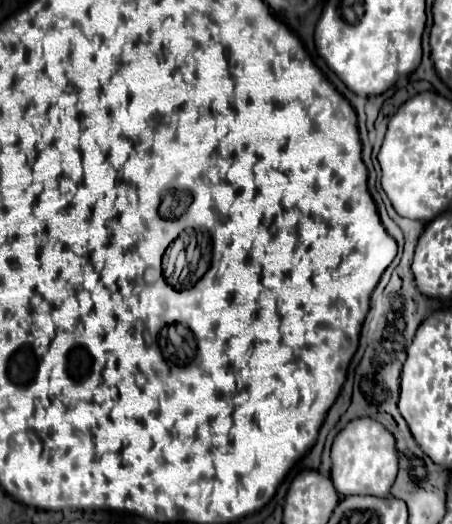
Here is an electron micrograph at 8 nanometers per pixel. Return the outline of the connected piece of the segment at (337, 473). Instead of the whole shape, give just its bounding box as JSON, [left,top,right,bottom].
[331,419,397,497]

